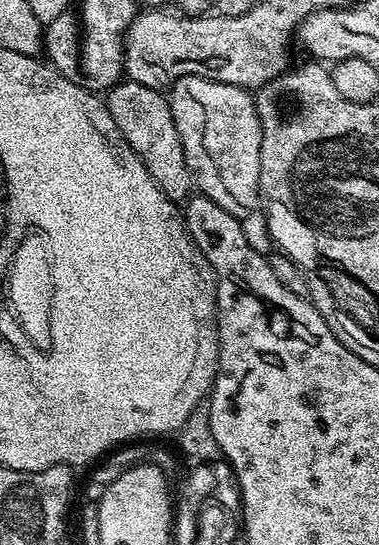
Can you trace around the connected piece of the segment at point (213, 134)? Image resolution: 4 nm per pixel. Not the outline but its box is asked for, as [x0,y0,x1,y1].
[167,76,261,219]

